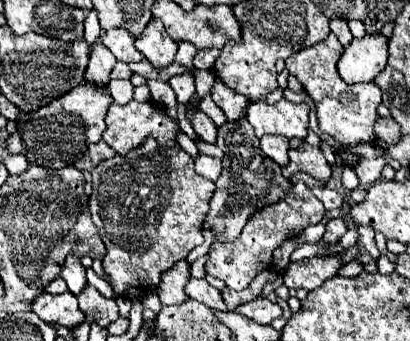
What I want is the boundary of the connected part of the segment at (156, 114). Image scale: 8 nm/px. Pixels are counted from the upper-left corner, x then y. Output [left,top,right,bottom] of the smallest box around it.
[104,101,180,155]

